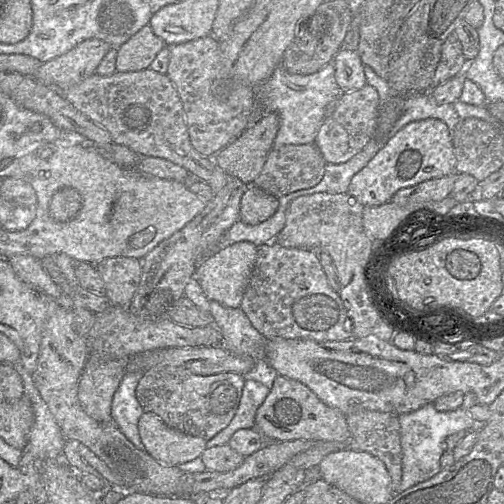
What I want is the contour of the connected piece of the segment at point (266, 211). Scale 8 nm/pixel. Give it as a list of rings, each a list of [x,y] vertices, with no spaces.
[[[252,184],[241,198],[239,221],[248,225],[260,224],[276,212],[278,205],[278,197]]]

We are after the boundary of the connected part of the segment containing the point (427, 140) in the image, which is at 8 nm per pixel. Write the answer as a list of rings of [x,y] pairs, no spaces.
[[[428,118],[411,122],[390,135],[368,164],[353,176],[347,193],[363,206],[374,207],[389,202],[401,189],[451,173],[456,172],[450,130],[443,121]]]

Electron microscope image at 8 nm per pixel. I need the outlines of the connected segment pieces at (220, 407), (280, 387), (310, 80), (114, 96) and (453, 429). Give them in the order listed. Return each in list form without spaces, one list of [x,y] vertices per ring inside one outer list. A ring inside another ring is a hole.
[[[158,366],[143,373],[136,386],[136,398],[144,412],[157,414],[167,426],[209,441],[235,416],[245,381],[236,373],[202,376],[180,367]]]
[[[277,375],[267,397],[258,408],[255,423],[265,438],[278,442],[311,440],[346,443],[351,436],[343,412],[323,403],[303,383],[281,375]]]
[[[332,62],[310,75],[292,74],[282,65],[278,66],[267,80],[256,88],[258,107],[263,114],[273,112],[279,118],[279,129],[272,148],[313,143],[326,117],[327,105],[337,100],[341,94]]]
[[[150,68],[134,72],[115,72],[110,76],[94,73],[82,82],[60,92],[78,111],[106,129],[113,143],[126,146],[140,156],[162,158],[181,166],[191,175],[207,183],[214,193],[220,191],[230,181],[231,177],[217,165],[213,157],[201,155],[192,146],[181,99],[166,74]]]
[[[433,403],[408,414],[399,415],[401,424],[402,480],[395,494],[429,480],[442,470],[440,459],[447,449],[446,439],[459,431],[479,431],[485,423],[477,423],[465,408],[440,412]]]

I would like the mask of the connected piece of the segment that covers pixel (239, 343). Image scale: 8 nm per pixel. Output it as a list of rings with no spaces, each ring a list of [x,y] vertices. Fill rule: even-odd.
[[[210,301],[214,325],[223,334],[223,347],[239,355],[265,359],[266,339],[254,328],[243,310]]]

